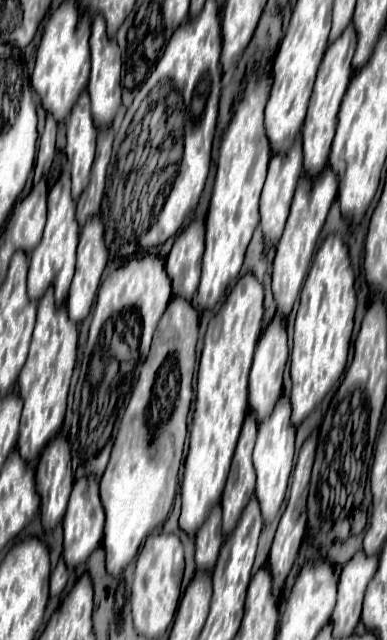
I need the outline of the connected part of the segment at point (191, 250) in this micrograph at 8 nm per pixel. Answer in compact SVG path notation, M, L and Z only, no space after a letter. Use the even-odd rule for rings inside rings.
M195 219L183 233L177 237L165 269L173 283L173 297L193 299L199 287L201 277L201 257L205 251L205 223Z

